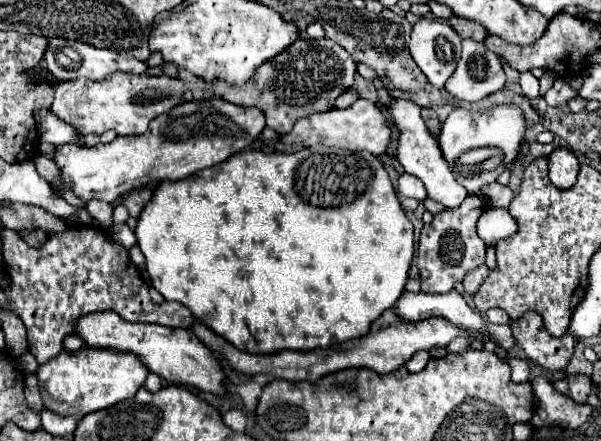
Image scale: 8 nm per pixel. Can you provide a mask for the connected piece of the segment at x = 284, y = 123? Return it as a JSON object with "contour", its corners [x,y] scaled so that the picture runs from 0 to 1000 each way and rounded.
{"contour":[[[501,79],[501,88],[468,116],[468,125],[458,125],[448,143],[438,143],[404,197],[381,197],[381,188],[368,184],[341,188],[358,220],[404,243],[434,247],[444,265],[444,288],[458,293],[464,306],[474,306],[488,293],[494,270],[551,252],[557,243],[557,224],[587,193],[591,170],[594,143],[561,98],[551,88],[514,88],[511,79]]]}

